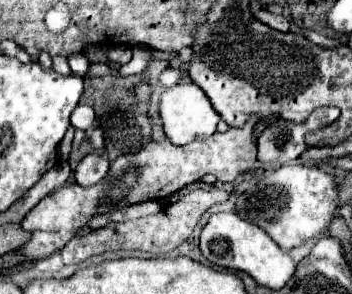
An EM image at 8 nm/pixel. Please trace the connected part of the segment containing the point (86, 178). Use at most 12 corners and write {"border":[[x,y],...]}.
{"border":[[89,153],[77,165],[81,187],[99,183],[109,171],[105,155]]}

